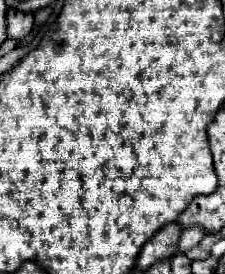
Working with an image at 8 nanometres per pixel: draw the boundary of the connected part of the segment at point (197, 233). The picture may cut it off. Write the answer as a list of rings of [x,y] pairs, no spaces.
[[[185,228],[179,238],[179,250],[185,252],[185,250],[197,246],[205,236],[207,236],[207,232],[203,228]]]

